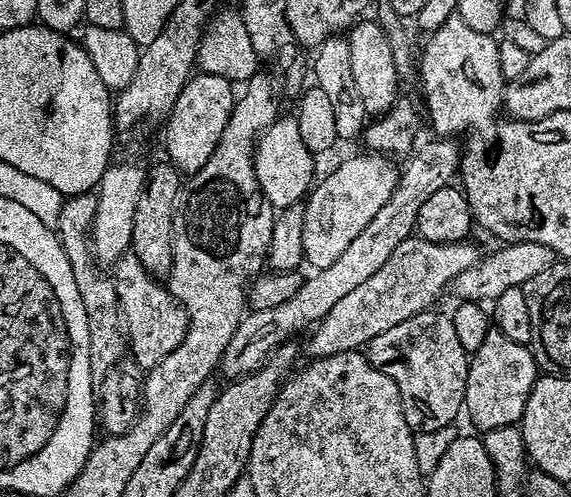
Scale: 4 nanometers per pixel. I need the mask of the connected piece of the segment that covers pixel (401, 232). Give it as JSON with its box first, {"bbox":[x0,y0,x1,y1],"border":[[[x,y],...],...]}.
{"bbox":[221,137,462,379],"border":[[[435,137],[423,145],[418,144],[410,157],[406,167],[400,172],[397,187],[385,206],[374,215],[372,222],[352,243],[346,247],[344,254],[329,267],[316,270],[308,276],[297,294],[287,299],[280,306],[250,310],[239,321],[233,339],[229,339],[229,347],[225,347],[221,362],[221,373],[227,379],[246,377],[254,369],[266,362],[267,358],[281,345],[292,340],[291,336],[305,328],[318,324],[328,315],[335,304],[342,297],[366,281],[370,276],[387,262],[395,249],[405,239],[412,236],[416,228],[416,217],[420,213],[422,204],[434,192],[448,188],[458,176],[462,166],[462,148],[449,137]]]}

